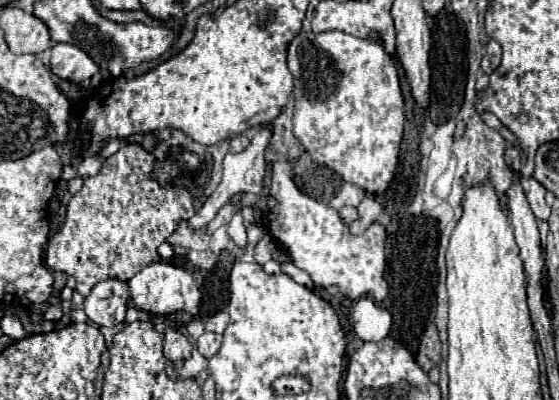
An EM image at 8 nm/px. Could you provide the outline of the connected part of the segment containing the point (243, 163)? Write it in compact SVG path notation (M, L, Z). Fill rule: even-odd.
M263 124L263 128L259 130L259 134L251 140L251 144L241 152L241 154L227 154L225 156L225 162L223 162L223 178L219 182L219 186L215 188L215 192L205 200L205 204L199 208L199 212L195 212L191 218L189 218L189 228L193 230L199 230L199 228L205 228L213 218L215 214L239 192L255 192L259 194L261 188L263 188L263 176L265 176L265 148L269 144L269 138L271 138L271 130L267 128L269 124Z

